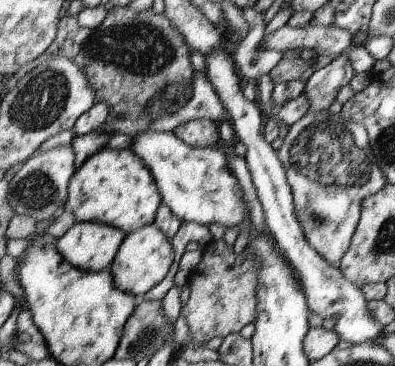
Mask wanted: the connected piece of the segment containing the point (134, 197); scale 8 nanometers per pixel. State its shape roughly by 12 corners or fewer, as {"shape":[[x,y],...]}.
{"shape":[[103,148],[67,188],[75,224],[125,236],[155,222],[161,196],[131,150]]}

